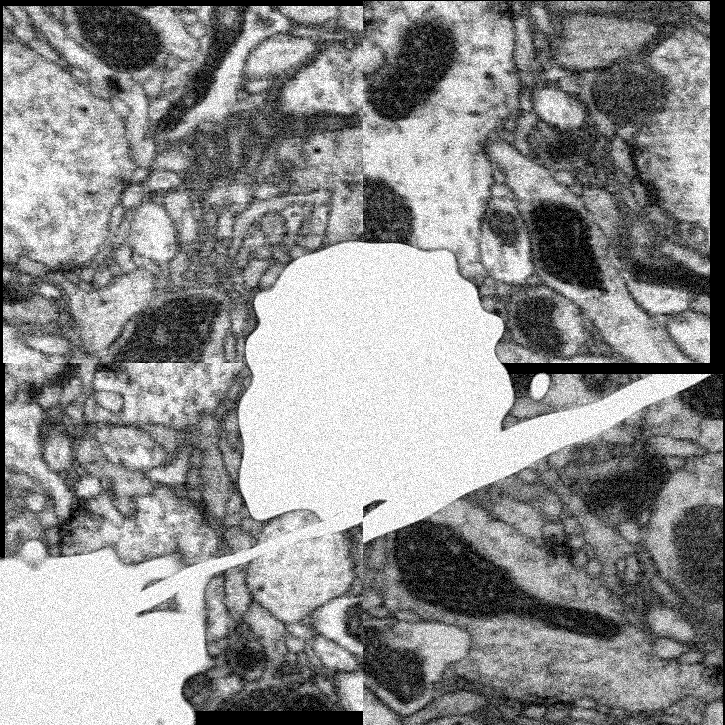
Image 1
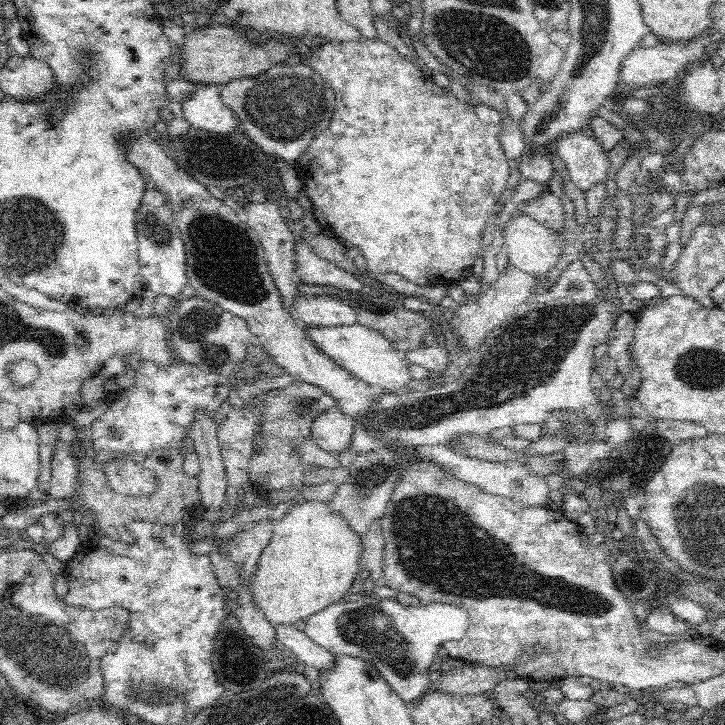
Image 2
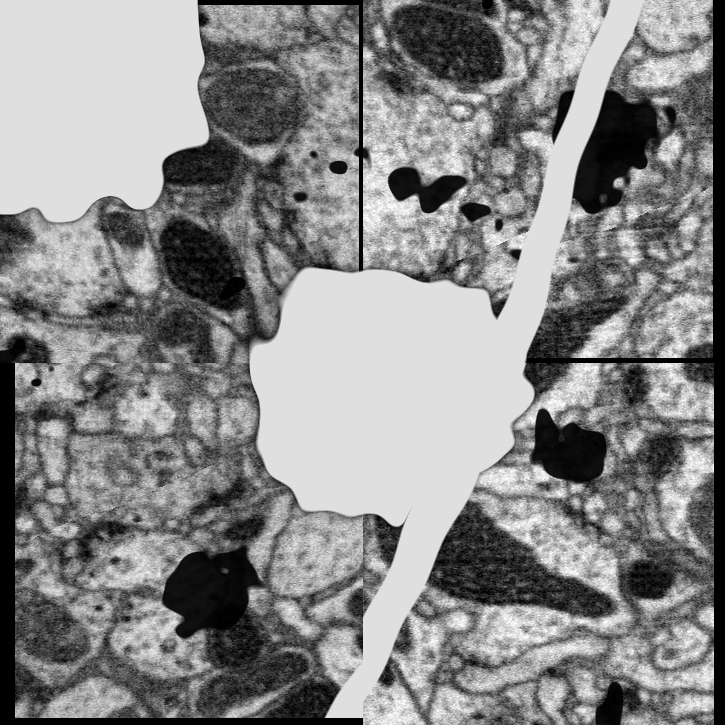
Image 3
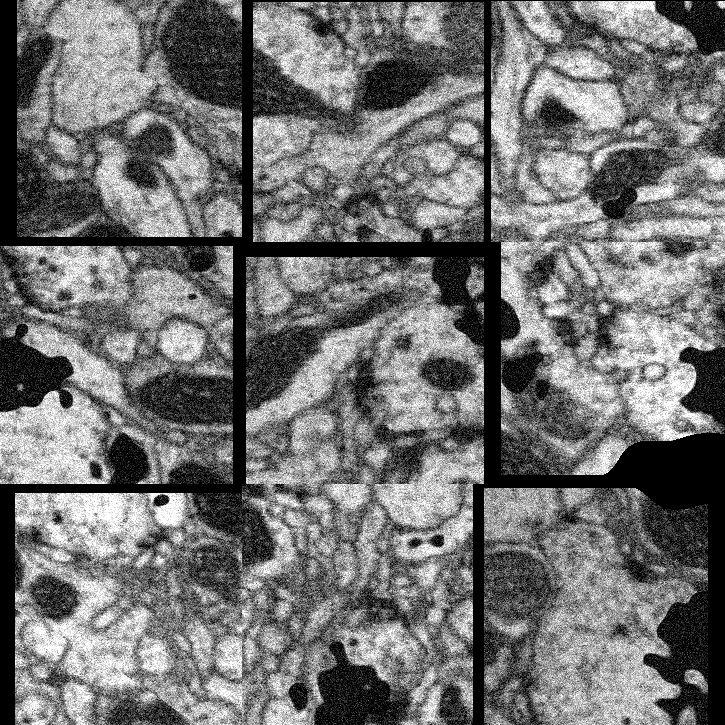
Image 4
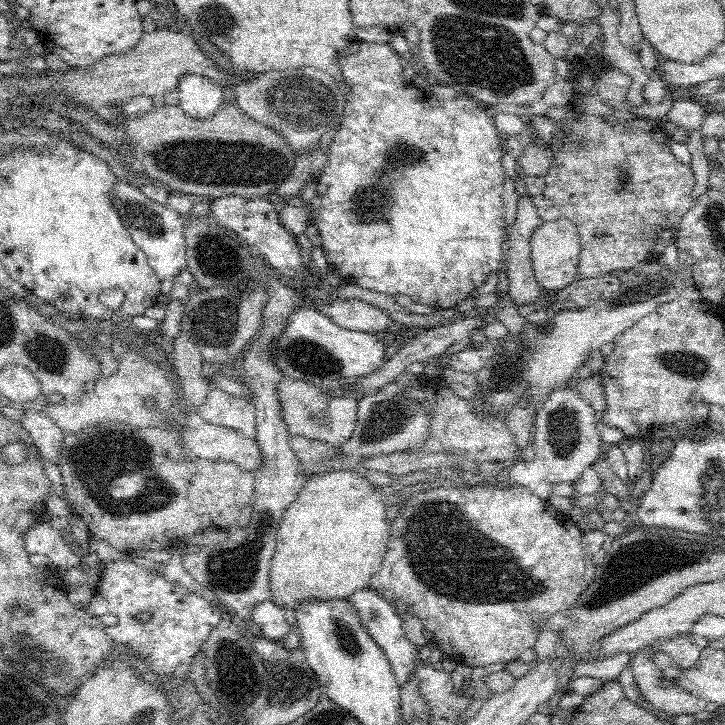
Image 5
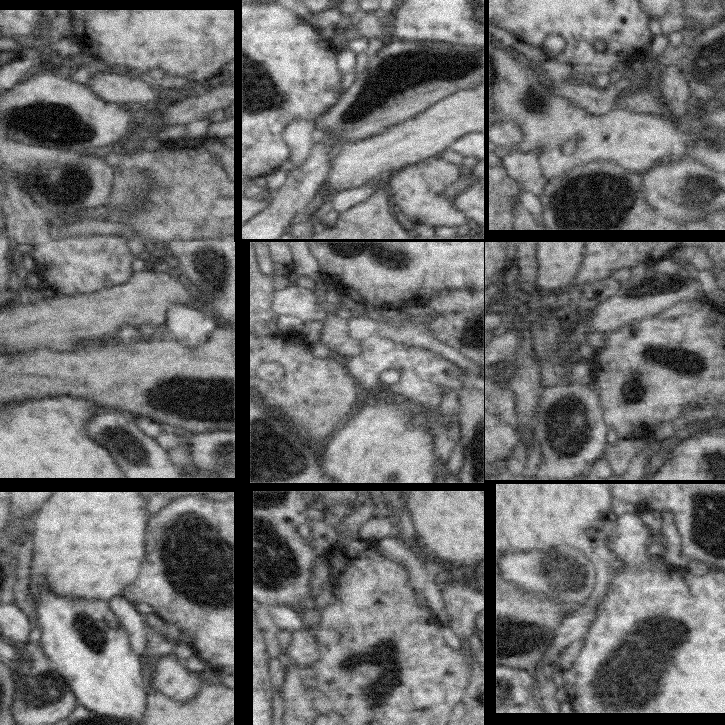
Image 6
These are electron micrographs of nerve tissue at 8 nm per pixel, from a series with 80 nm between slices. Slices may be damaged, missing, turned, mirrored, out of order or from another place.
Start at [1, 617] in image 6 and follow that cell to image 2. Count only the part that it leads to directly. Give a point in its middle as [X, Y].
[305, 649]

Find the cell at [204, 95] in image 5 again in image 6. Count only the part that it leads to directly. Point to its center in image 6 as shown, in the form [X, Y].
[190, 327]

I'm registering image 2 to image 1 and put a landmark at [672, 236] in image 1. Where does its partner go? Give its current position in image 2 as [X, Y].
[331, 251]

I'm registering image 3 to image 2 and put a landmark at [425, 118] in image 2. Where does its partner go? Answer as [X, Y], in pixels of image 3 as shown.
[389, 113]

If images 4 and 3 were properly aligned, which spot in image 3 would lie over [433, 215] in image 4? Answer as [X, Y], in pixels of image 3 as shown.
[692, 707]

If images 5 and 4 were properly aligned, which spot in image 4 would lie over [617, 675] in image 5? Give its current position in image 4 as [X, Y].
[376, 186]

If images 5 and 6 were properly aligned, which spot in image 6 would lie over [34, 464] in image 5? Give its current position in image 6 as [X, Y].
[523, 211]

